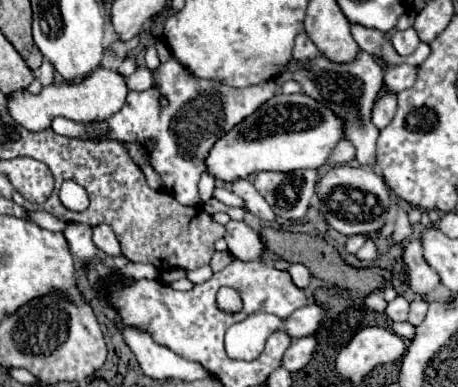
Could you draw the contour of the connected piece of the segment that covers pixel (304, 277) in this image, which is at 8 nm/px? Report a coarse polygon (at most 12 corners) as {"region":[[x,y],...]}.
{"region":[[277,260],[277,268],[289,270],[299,288],[309,286],[311,272],[303,264],[285,264]]}

